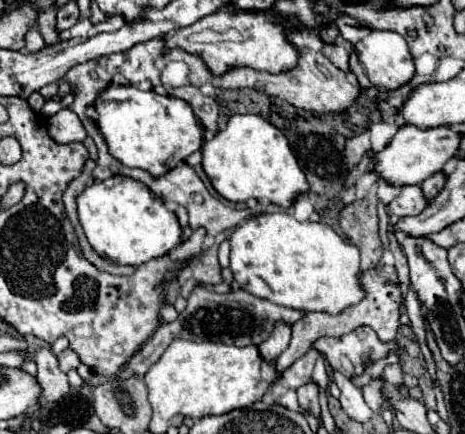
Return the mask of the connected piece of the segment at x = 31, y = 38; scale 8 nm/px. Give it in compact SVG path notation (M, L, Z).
M32 27L32 31L28 31L28 35L24 37L24 41L26 41L26 49L30 51L30 53L34 53L34 51L40 51L46 43L44 43L44 39L42 39L42 35L38 33L38 29L36 27Z

